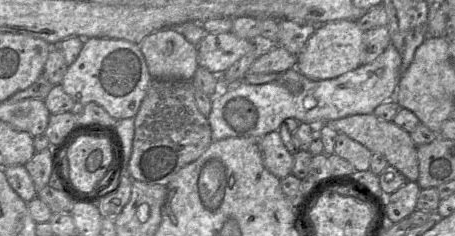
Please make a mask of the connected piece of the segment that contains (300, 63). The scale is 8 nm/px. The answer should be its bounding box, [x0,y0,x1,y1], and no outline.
[296,20,364,80]

